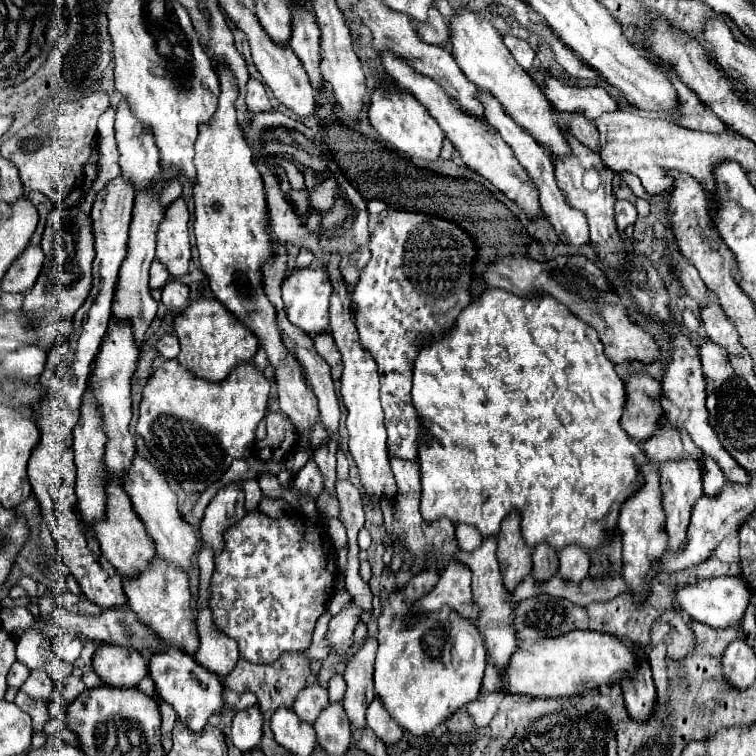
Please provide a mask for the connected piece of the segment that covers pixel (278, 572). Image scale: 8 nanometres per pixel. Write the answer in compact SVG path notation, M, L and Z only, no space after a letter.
M249 512L237 526L231 526L231 530L227 530L225 534L225 548L221 552L221 556L215 560L215 574L211 580L211 600L209 606L213 610L213 622L215 626L225 632L229 638L233 638L239 644L239 654L243 658L247 658L249 662L255 664L267 664L267 662L275 662L275 658L279 658L281 652L287 650L303 650L311 646L311 636L315 630L315 622L317 618L327 610L327 600L333 596L335 590L335 578L339 574L335 560L333 560L333 548L329 548L329 540L325 530L321 528L321 524L303 518L285 518L285 520L273 520L269 516L265 516L263 512Z

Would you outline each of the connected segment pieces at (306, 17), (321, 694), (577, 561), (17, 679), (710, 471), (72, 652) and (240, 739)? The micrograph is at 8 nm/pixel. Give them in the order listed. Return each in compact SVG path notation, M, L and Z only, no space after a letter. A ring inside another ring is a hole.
M293 12L293 36L291 50L301 58L309 82L315 92L323 92L325 80L321 74L321 48L319 48L319 28L315 26L309 12Z
M309 686L307 690L303 690L303 694L299 694L299 698L295 700L295 714L307 722L313 724L317 720L317 716L329 706L329 694L325 688L321 686Z
M573 546L573 550L563 550L559 554L559 576L567 584L579 586L589 574L589 556L579 550L579 546Z
M15 662L13 666L11 666L11 670L9 670L9 678L7 678L7 682L9 682L9 686L13 686L13 688L21 688L23 686L23 682L29 678L29 668L23 664L23 662Z
M703 456L703 462L701 462L701 476L703 476L705 494L711 496L711 498L715 498L717 494L721 494L723 486L727 484L727 478L723 478L723 472L707 456Z
M71 632L53 640L53 652L67 662L75 662L83 650L83 640Z
M259 706L235 712L231 724L231 744L241 752L249 752L259 746L263 738L263 712Z

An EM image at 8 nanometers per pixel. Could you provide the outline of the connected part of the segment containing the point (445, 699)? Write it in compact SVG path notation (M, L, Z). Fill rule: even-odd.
M431 562L431 566L415 576L405 590L393 592L387 600L383 600L383 612L377 620L379 650L373 674L375 692L391 718L395 718L395 722L413 736L425 736L433 732L461 706L475 700L479 696L483 670L487 664L487 652L475 624L459 618L447 606L435 614L411 618L411 622L407 622L409 628L405 630L403 618L407 614L407 608L437 584L437 570L439 566Z

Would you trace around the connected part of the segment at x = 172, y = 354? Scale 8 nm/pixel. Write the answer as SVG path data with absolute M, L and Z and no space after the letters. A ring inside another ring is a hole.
M165 334L165 336L161 336L159 342L157 342L157 350L159 350L159 354L165 356L165 358L177 358L177 354L179 354L179 350L181 350L179 338L177 338L175 334Z

